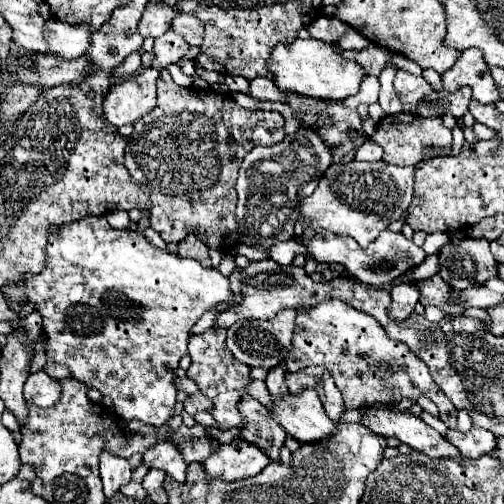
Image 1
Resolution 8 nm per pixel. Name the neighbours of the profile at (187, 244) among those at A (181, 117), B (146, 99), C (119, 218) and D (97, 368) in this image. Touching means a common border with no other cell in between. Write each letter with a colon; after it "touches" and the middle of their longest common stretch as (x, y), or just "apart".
A: touches (198, 237)
B: apart
C: apart
D: touches (193, 259)

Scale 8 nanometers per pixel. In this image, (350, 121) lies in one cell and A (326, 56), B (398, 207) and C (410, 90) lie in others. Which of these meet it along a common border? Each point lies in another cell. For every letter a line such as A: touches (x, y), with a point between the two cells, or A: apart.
A: touches (312, 96)
B: touches (342, 163)
C: apart

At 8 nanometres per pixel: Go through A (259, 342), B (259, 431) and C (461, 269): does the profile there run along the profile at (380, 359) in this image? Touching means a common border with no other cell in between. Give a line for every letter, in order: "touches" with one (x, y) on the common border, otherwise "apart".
A: touches (292, 336)
B: apart
C: apart

